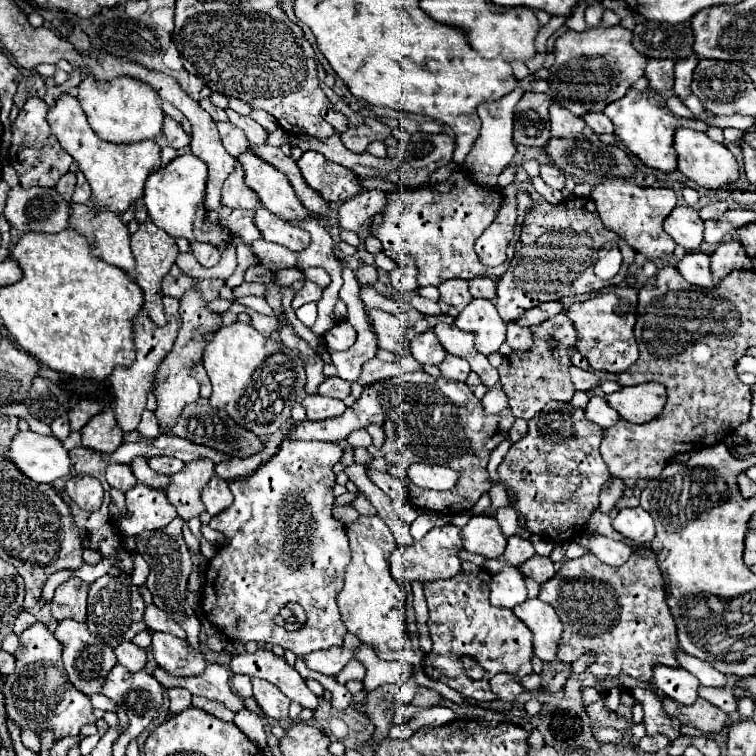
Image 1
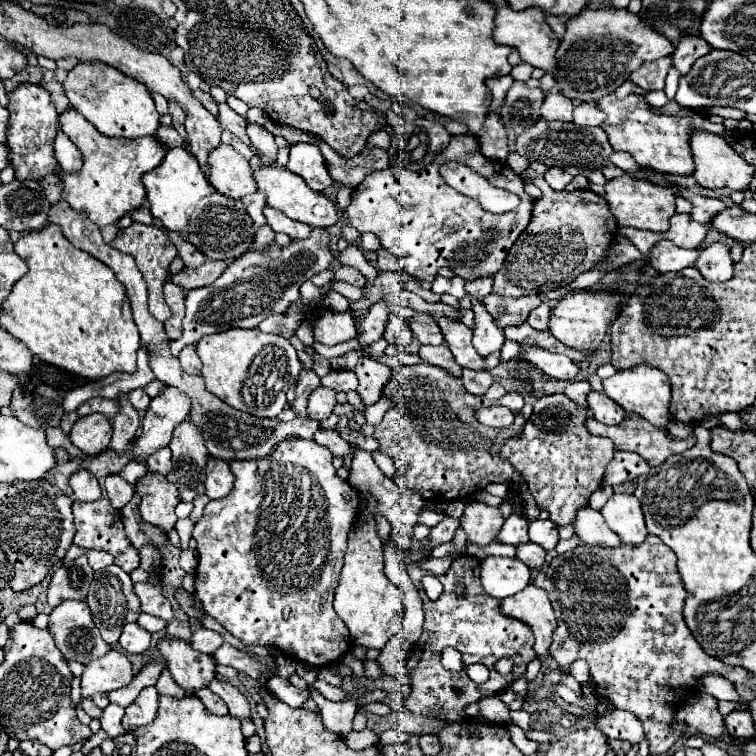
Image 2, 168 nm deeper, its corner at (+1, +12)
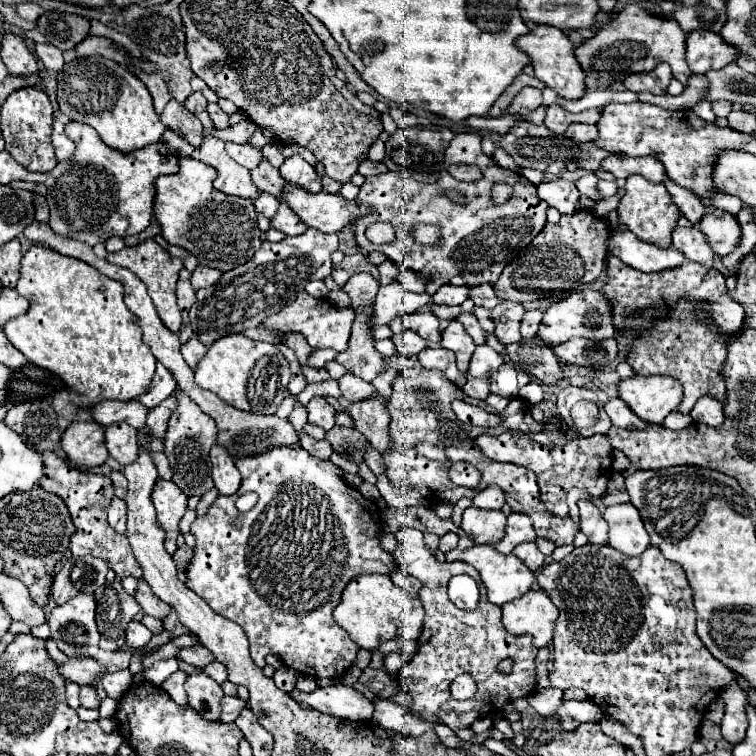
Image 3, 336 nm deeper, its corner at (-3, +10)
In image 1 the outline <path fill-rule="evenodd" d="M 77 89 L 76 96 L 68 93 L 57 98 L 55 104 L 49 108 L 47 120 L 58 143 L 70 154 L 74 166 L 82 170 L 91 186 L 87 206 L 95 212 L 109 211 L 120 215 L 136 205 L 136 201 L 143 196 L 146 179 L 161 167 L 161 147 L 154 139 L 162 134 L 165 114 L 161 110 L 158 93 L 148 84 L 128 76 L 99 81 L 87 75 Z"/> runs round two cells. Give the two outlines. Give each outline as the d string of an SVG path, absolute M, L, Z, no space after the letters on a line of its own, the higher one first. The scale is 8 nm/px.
M87 75L77 86L78 99L88 124L98 139L111 144L135 144L154 140L162 134L165 114L154 88L141 81L119 76L110 81L99 81Z
M60 95L49 108L47 120L62 149L70 154L74 166L82 170L89 182L91 195L87 206L95 212L109 211L120 215L132 208L143 196L146 179L161 167L161 147L154 140L127 145L106 143L105 140L98 139L74 95Z

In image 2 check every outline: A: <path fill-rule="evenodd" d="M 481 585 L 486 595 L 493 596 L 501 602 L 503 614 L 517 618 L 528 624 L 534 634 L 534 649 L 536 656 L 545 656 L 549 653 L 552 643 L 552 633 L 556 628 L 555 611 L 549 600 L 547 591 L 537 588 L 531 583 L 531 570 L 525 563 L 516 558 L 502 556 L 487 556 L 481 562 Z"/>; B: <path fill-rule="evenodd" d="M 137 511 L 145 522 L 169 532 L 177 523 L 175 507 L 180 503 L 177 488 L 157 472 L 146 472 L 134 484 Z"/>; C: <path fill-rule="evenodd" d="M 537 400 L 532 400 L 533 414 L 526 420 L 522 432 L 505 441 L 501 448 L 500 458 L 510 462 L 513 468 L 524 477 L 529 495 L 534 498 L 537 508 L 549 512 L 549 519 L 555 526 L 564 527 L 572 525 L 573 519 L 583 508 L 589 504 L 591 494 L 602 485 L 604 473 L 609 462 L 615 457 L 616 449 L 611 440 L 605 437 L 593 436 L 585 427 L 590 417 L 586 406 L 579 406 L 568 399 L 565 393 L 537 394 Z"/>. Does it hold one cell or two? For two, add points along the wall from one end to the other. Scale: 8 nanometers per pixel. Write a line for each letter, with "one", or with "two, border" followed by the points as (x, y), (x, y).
A: two, border (530, 583), (517, 593), (508, 595), (500, 601)
B: one
C: one

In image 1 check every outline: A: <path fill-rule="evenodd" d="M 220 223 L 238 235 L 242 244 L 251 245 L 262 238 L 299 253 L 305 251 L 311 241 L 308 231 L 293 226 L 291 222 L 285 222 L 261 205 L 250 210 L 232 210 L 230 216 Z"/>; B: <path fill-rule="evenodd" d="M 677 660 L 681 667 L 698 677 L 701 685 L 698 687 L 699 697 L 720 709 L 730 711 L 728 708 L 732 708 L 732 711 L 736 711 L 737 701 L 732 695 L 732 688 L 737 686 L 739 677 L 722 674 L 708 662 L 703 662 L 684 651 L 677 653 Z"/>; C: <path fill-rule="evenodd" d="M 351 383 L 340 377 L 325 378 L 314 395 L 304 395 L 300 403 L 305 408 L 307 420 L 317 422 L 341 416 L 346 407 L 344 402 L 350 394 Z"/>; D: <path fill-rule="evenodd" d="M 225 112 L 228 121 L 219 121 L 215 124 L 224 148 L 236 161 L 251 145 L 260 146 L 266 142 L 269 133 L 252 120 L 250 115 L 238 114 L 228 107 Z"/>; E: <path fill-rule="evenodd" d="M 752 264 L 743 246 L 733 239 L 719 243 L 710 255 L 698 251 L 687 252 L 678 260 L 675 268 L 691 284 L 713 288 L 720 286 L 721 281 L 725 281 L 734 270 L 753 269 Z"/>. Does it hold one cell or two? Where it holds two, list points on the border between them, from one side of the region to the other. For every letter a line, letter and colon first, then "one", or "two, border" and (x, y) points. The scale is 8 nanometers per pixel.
A: two, border (255, 209), (254, 222), (261, 237)
B: two, border (727, 675), (726, 683), (723, 686), (701, 685)
C: two, border (316, 393), (329, 396), (342, 400)
D: two, border (228, 121), (243, 132), (250, 145)
E: two, border (709, 255), (709, 269), (714, 286)

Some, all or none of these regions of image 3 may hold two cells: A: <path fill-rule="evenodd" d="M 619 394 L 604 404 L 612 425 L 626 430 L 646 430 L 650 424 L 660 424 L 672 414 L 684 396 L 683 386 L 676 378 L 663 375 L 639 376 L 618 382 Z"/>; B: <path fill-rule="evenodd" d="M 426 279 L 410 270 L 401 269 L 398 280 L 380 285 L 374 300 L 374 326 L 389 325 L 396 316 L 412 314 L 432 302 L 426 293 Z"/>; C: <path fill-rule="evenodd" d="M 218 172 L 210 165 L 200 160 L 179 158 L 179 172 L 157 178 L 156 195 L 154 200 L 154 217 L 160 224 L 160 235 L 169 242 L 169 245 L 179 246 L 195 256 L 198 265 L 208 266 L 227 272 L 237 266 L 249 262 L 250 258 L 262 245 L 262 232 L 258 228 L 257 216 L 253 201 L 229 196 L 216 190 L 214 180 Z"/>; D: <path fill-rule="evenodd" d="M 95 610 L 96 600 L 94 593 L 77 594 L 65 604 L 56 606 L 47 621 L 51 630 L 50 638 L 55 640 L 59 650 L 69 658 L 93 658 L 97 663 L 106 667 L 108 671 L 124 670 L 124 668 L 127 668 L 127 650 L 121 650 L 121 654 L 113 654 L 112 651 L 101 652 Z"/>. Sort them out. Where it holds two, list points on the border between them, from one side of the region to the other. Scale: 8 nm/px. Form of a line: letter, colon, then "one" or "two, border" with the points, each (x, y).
A: two, border (617, 397), (638, 417), (650, 423)
B: two, border (398, 279), (410, 291), (425, 293)
C: one
D: one

